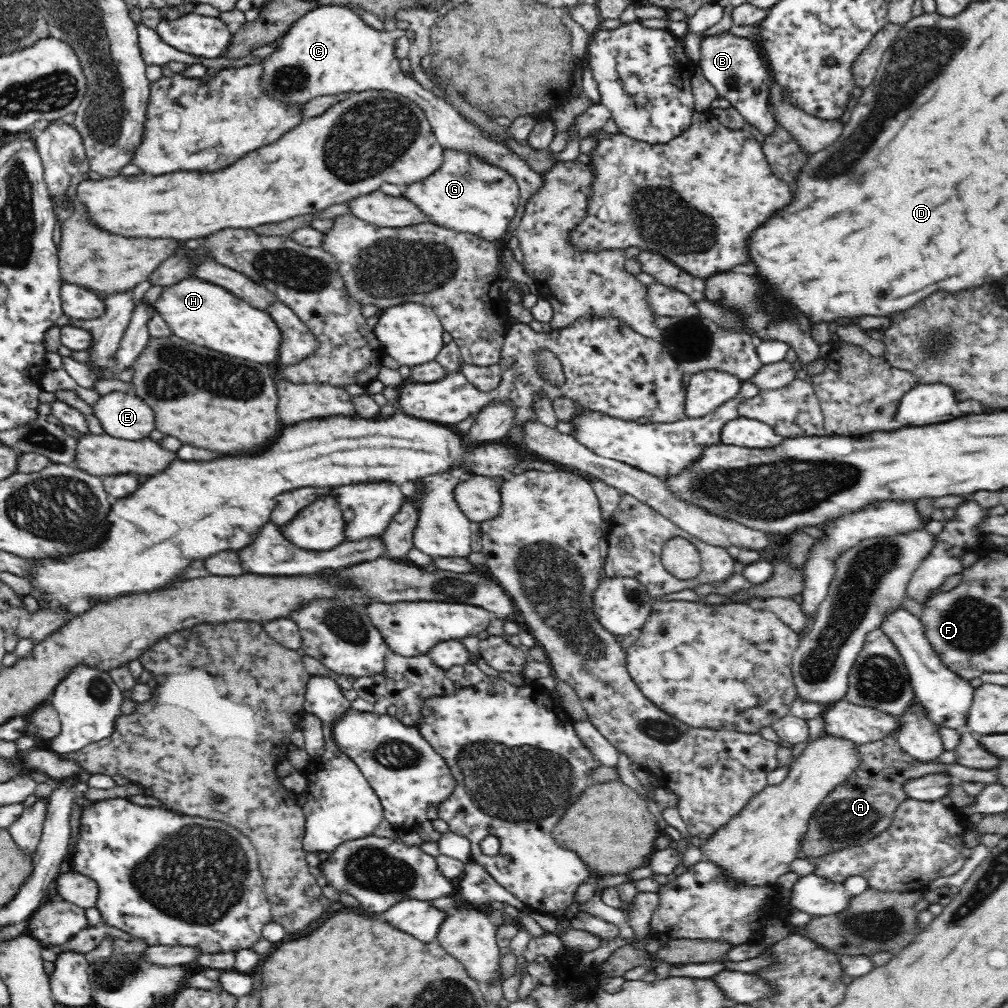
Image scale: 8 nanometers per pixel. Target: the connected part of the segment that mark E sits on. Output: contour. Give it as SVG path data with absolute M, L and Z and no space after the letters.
M112 391L91 405L104 434L126 440L140 440L154 430L154 413L132 393Z

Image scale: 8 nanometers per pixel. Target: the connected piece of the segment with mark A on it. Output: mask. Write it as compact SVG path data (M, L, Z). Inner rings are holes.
M890 732L880 740L871 743L855 745L858 753L856 770L834 790L828 792L827 798L816 808L808 820L804 836L800 836L800 855L822 856L836 848L850 848L854 844L862 844L866 840L874 839L880 832L886 830L892 822L894 811L904 800L906 794L902 791L902 784L910 778L920 778L927 774L946 773L961 782L981 782L984 785L999 784L998 770L972 770L958 764L938 763L935 761L916 760L903 748L896 746L894 734Z

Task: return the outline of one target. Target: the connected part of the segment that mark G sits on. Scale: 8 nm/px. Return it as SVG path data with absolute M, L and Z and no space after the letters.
M444 148L442 164L431 176L424 181L412 185L412 188L402 188L402 195L406 198L414 198L410 202L418 206L418 209L428 217L432 223L452 231L478 235L480 239L498 241L507 231L512 222L518 205L520 204L520 187L510 173L504 169L490 164L487 160L455 148Z

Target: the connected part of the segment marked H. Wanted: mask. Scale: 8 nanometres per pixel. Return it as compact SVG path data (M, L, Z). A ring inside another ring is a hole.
M190 276L188 279L164 288L154 307L167 323L167 326L170 327L171 334L175 334L192 344L272 367L278 364L280 329L276 327L275 321L266 312L254 308L251 304L221 286Z

